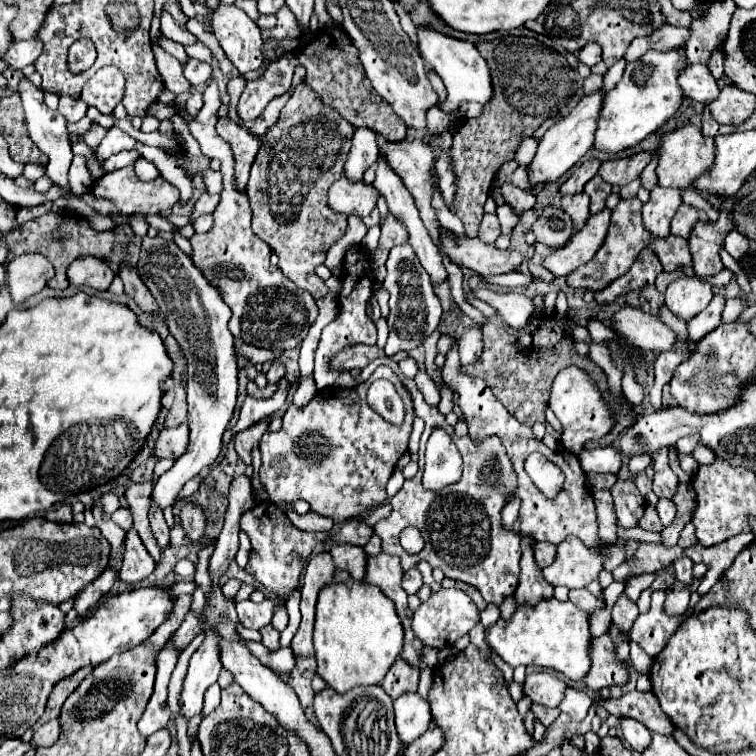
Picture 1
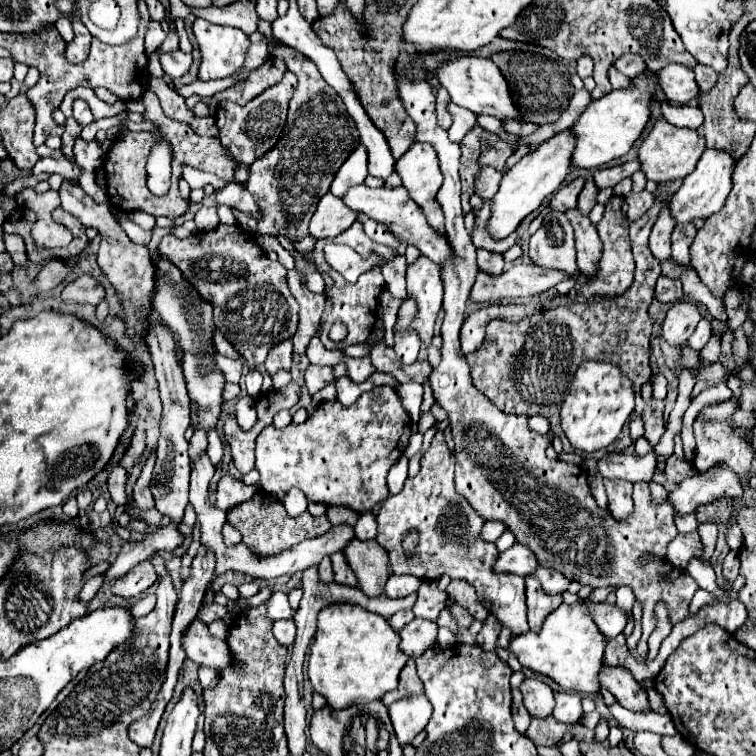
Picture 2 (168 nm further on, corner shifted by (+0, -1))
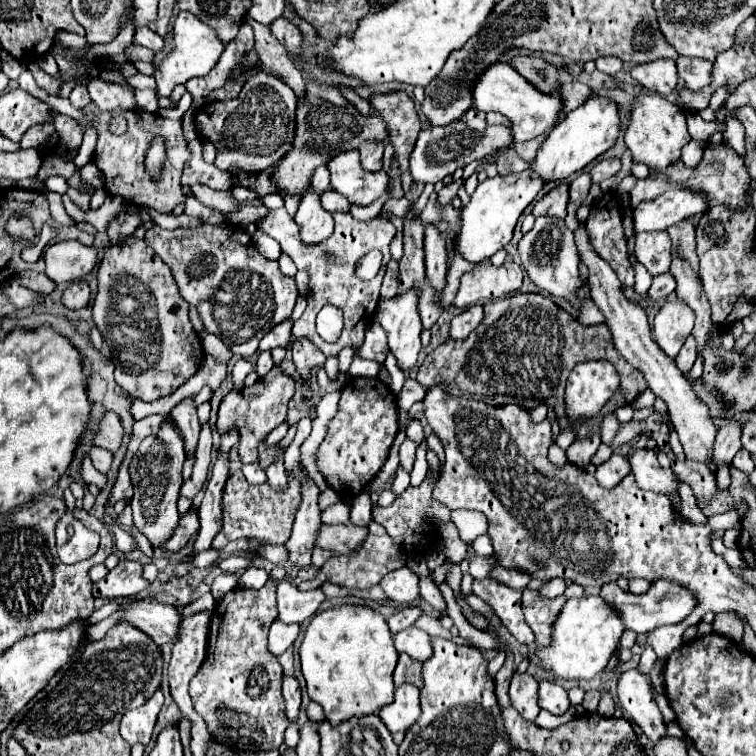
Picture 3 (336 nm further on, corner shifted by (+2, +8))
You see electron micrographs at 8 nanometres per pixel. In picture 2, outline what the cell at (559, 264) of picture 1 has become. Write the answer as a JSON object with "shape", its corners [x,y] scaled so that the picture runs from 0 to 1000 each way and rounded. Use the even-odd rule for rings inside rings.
{"shape":[[[706,347],[683,349],[669,354],[661,365],[646,365],[635,360],[622,394],[627,399],[672,399],[680,394],[698,394],[722,386],[743,370],[754,370],[754,362],[746,357],[709,352]]]}

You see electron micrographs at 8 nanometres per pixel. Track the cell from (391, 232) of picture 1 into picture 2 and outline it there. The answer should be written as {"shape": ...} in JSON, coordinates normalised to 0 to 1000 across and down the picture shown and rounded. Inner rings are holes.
{"shape":[[[481,243],[476,246],[468,246],[466,251],[460,251],[460,257],[455,257],[452,262],[466,278],[474,278],[479,283],[484,283],[487,288],[497,291],[497,294],[505,294],[513,299],[513,304],[519,307],[519,312],[529,320],[529,323],[537,323],[537,325],[550,325],[561,339],[566,339],[571,347],[577,349],[587,349],[587,347],[598,347],[601,344],[601,331],[593,320],[593,312],[587,307],[579,307],[574,304],[558,275],[540,259],[540,251],[534,246],[529,249],[519,249],[519,251],[511,251],[511,249],[487,249]]]}

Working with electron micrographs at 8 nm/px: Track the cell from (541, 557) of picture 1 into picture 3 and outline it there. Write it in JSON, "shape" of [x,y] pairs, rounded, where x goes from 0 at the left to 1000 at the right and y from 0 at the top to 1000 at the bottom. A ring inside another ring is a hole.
{"shape":[[[653,734],[651,737],[622,737],[622,761],[627,766],[646,763],[646,755],[648,755],[651,745],[656,745]]]}

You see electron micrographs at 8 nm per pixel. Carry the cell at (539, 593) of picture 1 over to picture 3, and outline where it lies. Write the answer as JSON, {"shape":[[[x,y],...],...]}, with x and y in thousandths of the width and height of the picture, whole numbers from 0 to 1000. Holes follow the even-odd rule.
{"shape":[[[693,779],[690,787],[690,808],[696,816],[696,824],[709,840],[709,851],[717,856],[725,856],[730,848],[730,827],[735,816],[743,808],[743,800],[749,798],[749,790],[741,787],[735,792],[714,792],[709,782]]]}

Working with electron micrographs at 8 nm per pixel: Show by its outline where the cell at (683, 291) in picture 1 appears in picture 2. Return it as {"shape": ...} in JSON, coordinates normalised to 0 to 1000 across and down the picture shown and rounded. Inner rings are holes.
{"shape":[[[892,399],[884,407],[881,421],[876,426],[876,439],[878,439],[878,447],[884,450],[884,455],[889,455],[889,458],[905,455],[915,444],[915,437],[926,426],[926,421],[929,418],[926,418],[926,410],[921,402]]]}

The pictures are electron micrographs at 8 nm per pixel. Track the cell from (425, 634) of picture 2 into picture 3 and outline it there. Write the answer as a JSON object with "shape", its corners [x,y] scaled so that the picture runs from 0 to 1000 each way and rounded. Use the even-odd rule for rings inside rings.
{"shape":[[[540,829],[537,835],[529,835],[526,840],[521,840],[521,853],[526,864],[537,864],[548,874],[556,874],[556,877],[571,869],[569,840],[556,835],[553,829]]]}

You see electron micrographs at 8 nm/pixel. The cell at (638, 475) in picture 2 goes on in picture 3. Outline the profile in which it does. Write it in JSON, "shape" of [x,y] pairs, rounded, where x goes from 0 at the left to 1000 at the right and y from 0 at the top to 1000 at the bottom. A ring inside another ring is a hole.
{"shape":[[[841,594],[841,599],[833,604],[833,615],[836,615],[836,626],[839,626],[847,647],[876,652],[886,660],[897,655],[897,639],[899,639],[897,628],[886,618],[878,620],[870,612],[862,594],[860,597]]]}

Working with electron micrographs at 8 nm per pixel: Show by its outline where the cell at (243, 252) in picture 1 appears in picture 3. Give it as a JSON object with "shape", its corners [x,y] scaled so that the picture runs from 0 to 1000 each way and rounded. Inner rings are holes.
{"shape":[[[270,295],[262,303],[214,303],[204,298],[193,306],[190,319],[225,353],[243,398],[259,403],[270,438],[294,448],[310,470],[333,472],[347,438],[352,443],[357,433],[386,417],[394,393],[389,369],[370,361],[368,345],[347,340],[336,329],[333,313],[315,298]]]}

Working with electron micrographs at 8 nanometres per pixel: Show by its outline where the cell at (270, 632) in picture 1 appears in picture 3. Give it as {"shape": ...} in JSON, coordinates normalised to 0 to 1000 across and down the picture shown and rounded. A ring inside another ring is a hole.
{"shape":[[[354,766],[347,779],[323,779],[312,776],[302,782],[288,798],[278,819],[275,837],[275,861],[272,872],[265,880],[262,890],[251,901],[251,922],[257,927],[259,940],[270,948],[275,967],[294,983],[307,985],[312,991],[336,991],[336,993],[357,993],[368,991],[376,980],[376,964],[381,959],[376,922],[370,917],[373,903],[373,882],[368,872],[354,861],[354,832],[365,819],[365,769]]]}

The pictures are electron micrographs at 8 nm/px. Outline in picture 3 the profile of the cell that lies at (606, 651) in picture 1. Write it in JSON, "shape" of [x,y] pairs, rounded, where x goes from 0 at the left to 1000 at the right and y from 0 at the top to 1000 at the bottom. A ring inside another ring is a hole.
{"shape":[[[828,888],[817,901],[817,925],[823,938],[854,970],[862,983],[881,975],[881,956],[860,914],[860,903],[847,888]]]}

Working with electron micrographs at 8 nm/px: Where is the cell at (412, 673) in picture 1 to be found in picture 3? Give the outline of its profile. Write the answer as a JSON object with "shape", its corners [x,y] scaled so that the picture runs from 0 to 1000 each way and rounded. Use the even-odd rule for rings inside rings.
{"shape":[[[534,864],[526,872],[526,880],[521,885],[521,906],[532,906],[532,903],[545,903],[553,911],[558,911],[558,877],[537,869]]]}

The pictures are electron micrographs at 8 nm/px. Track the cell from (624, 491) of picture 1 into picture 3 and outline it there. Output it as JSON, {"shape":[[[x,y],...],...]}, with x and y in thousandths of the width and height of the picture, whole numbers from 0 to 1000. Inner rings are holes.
{"shape":[[[810,602],[802,612],[796,612],[788,620],[788,634],[796,644],[810,647],[812,642],[817,642],[828,628],[833,626],[833,612],[828,604],[823,602]]]}

